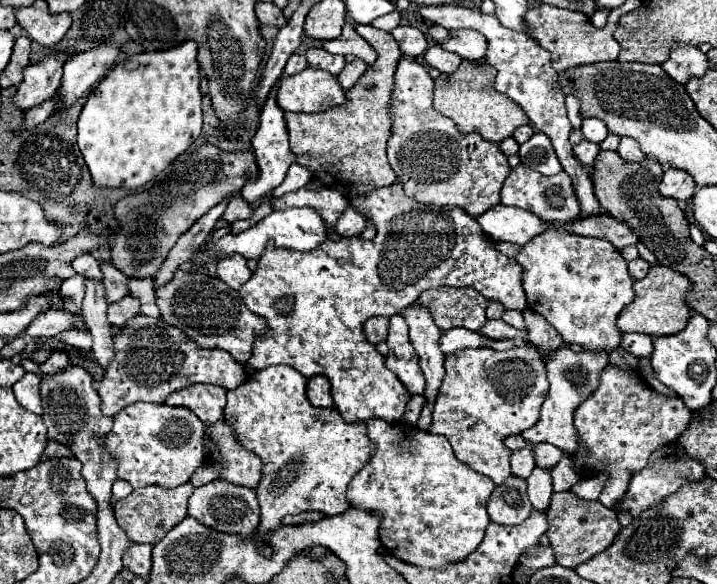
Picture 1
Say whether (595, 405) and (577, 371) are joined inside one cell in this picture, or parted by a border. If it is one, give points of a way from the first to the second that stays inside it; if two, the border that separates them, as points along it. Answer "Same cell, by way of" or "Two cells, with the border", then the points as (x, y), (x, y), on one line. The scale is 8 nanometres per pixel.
Two cells, with the border (572, 458), (580, 451), (580, 439), (577, 428), (574, 426), (575, 411), (581, 406), (583, 401), (586, 401), (597, 390), (601, 375), (609, 364)

